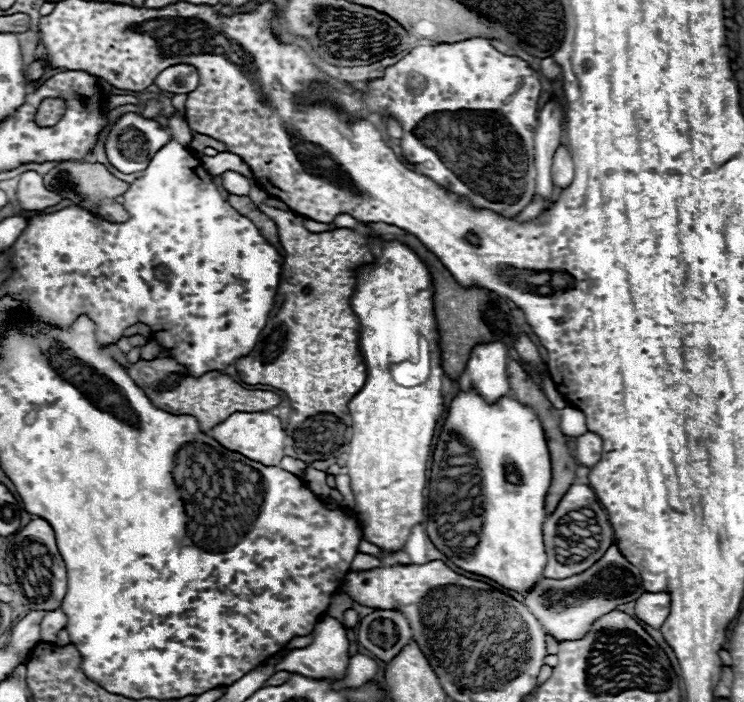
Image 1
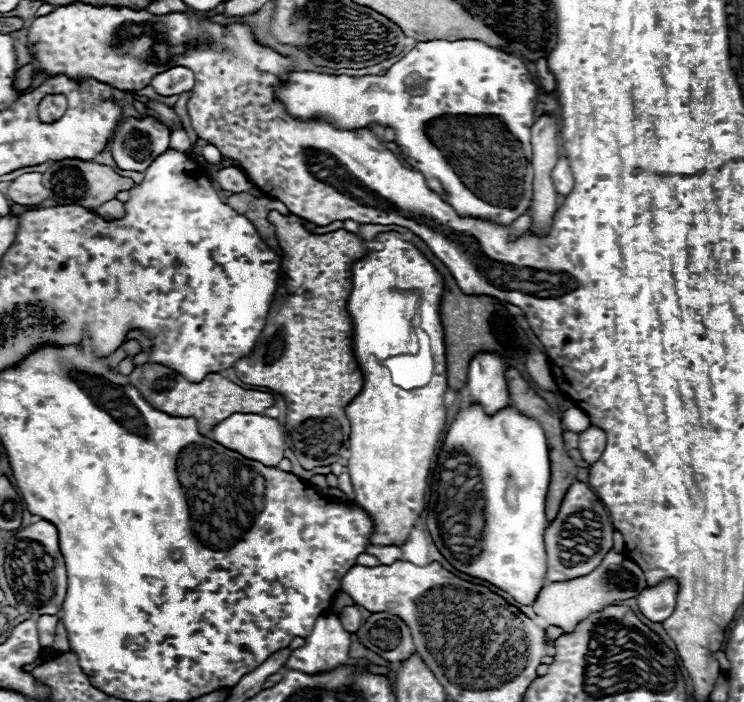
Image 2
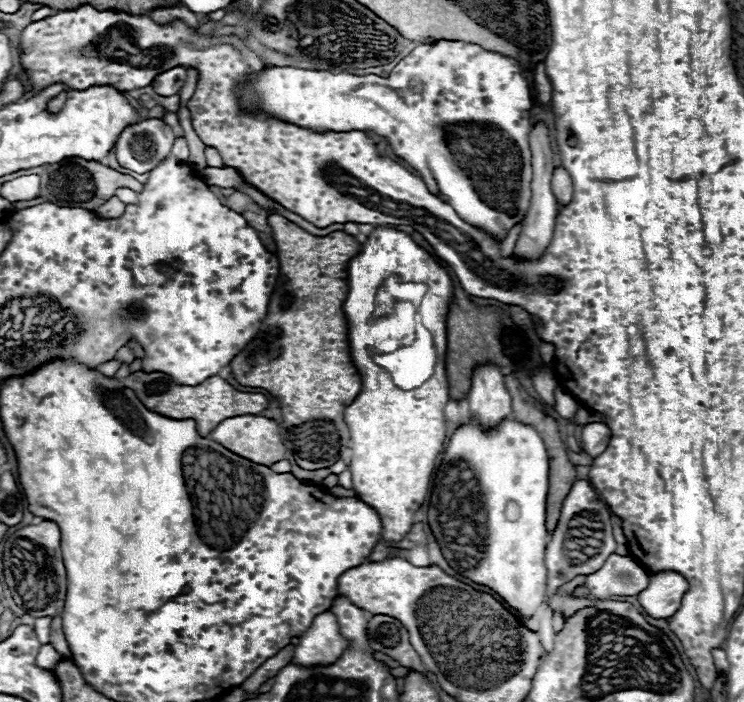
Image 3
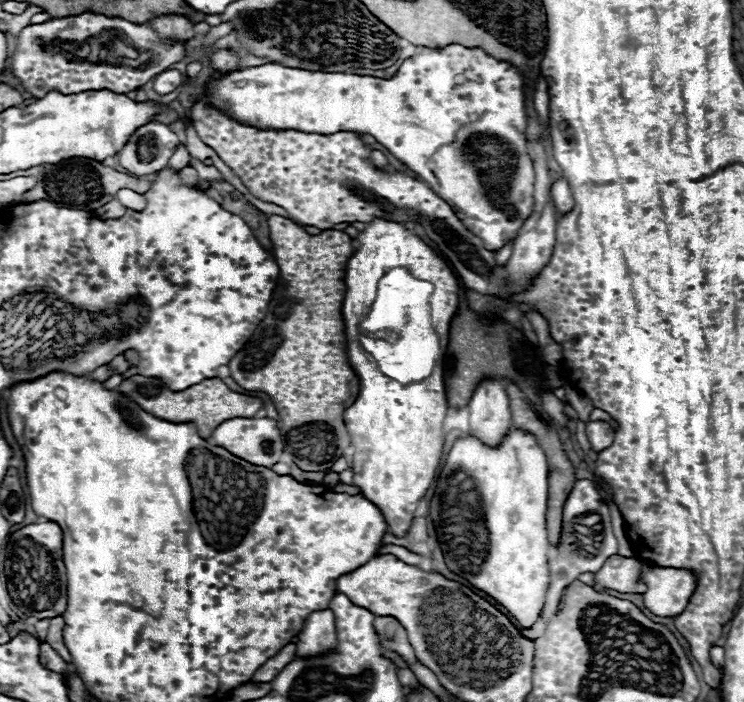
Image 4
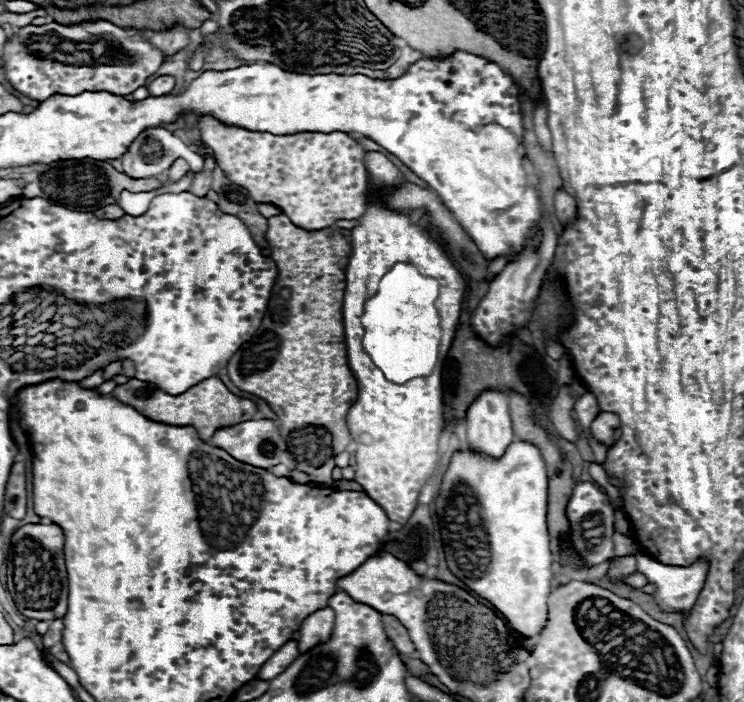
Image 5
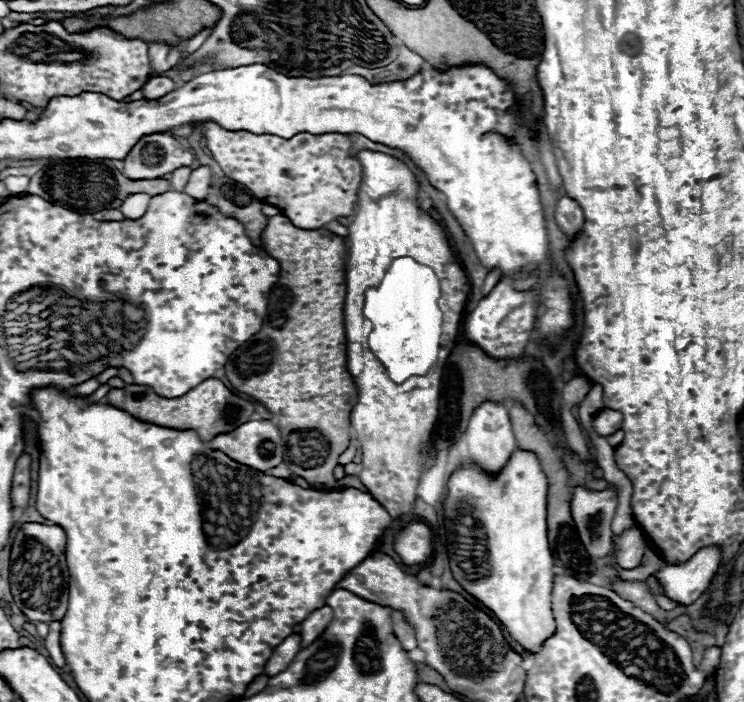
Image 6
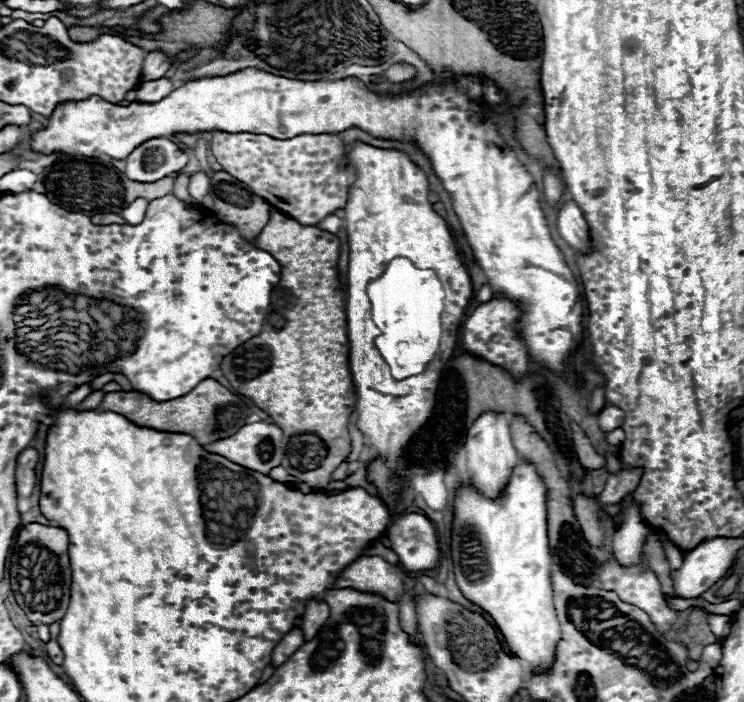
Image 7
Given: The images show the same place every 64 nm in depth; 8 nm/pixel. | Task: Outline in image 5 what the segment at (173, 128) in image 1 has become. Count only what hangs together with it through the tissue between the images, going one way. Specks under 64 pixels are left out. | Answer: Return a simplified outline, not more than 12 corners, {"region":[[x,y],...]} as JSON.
{"region":[[180,158],[168,170],[170,182],[188,174],[188,164]]}

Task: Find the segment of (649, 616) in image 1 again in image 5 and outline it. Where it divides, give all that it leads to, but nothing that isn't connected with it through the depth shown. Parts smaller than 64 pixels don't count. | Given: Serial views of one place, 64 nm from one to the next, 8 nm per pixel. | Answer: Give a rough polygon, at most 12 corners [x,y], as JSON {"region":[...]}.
{"region":[[638,554],[662,610],[684,612],[704,588],[708,562],[666,566]]}

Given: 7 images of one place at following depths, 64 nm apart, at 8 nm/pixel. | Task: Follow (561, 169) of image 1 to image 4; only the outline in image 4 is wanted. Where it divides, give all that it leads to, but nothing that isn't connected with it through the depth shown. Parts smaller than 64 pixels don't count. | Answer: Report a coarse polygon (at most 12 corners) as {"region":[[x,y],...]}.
{"region":[[564,178],[552,184],[554,208],[560,216],[572,210],[572,190]]}

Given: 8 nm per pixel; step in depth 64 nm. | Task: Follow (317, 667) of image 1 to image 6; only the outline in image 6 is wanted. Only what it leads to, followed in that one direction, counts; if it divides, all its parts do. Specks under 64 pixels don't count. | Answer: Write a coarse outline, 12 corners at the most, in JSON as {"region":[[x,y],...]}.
{"region":[[330,606],[300,624],[302,646],[312,644],[332,620]]}

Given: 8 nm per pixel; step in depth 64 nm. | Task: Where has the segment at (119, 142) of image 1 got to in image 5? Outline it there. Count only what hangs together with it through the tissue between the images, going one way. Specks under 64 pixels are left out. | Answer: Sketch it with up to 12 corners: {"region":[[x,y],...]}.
{"region":[[166,128],[144,130],[122,156],[124,174],[152,178],[204,158]]}

